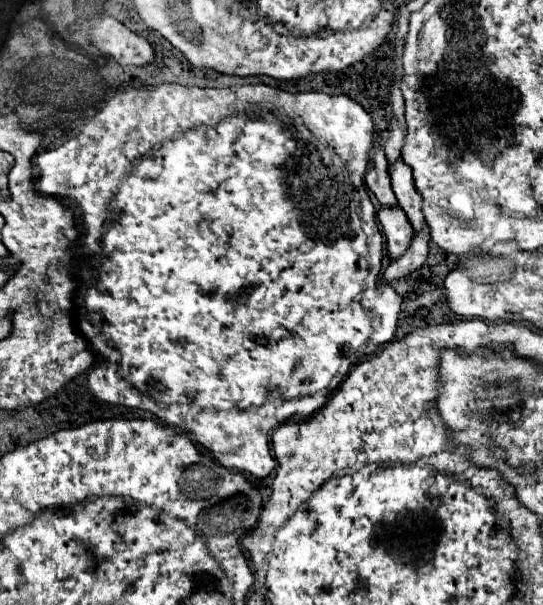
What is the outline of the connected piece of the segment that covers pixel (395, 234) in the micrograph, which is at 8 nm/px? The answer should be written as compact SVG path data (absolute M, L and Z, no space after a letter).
M381 205L377 211L377 219L383 227L385 239L387 239L387 251L391 259L397 259L409 245L411 237L413 237L413 229L411 223L407 221L407 215L403 213L403 209L399 209L397 205Z

